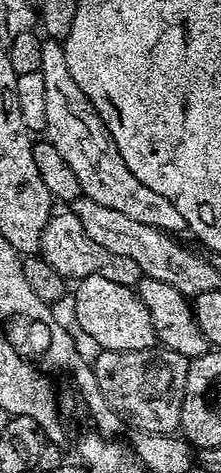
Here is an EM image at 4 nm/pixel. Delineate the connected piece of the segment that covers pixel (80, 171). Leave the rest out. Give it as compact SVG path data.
M45 40L42 52L41 75L47 95L47 124L44 133L47 141L59 148L63 160L71 164L81 185L82 195L95 200L95 204L103 204L103 208L115 208L115 212L123 212L123 216L139 220L139 224L147 224L164 232L184 231L186 224L175 204L171 204L171 200L163 200L159 192L151 192L151 188L142 184L131 173L131 168L123 164L123 156L119 156L119 148L109 135L99 112L95 112L95 108L87 100L83 88L75 84L71 68L67 68L64 45L57 40Z

